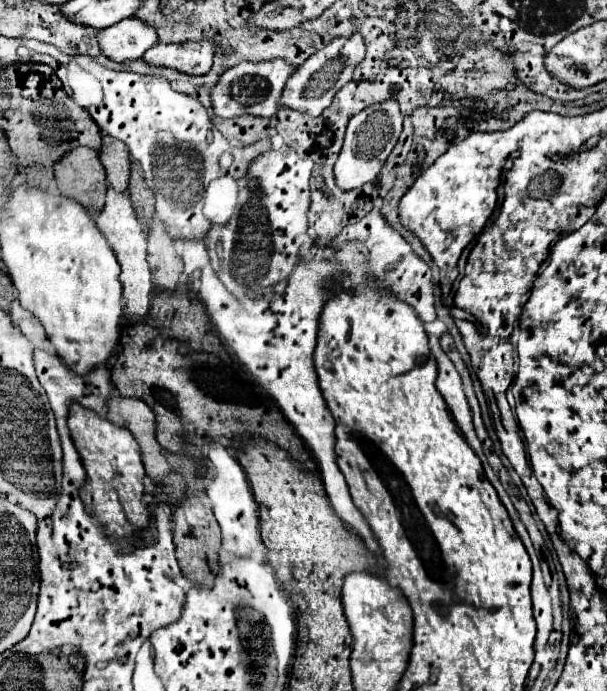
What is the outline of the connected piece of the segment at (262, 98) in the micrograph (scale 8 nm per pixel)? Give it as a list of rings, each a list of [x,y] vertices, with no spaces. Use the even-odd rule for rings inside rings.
[[[242,60],[240,64],[228,68],[212,90],[214,112],[220,118],[234,118],[240,114],[272,116],[274,112],[278,112],[282,90],[296,70],[298,66],[286,60]]]

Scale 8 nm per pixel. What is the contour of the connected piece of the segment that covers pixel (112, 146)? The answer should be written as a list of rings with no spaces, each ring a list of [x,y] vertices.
[[[112,136],[102,138],[100,162],[104,164],[108,184],[120,192],[128,190],[128,174],[130,174],[130,154],[124,144]]]

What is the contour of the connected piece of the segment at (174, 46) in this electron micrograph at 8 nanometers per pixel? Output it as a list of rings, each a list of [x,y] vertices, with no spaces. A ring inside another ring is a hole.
[[[198,40],[198,42],[158,42],[150,52],[144,54],[144,60],[156,66],[176,68],[186,74],[202,76],[212,68],[214,58],[214,42]]]

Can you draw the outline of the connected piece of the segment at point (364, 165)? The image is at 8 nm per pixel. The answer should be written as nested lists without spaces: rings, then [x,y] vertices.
[[[384,100],[384,102],[370,104],[362,112],[358,112],[356,116],[350,118],[348,128],[346,128],[344,146],[342,146],[336,166],[334,166],[336,184],[342,190],[360,188],[362,184],[366,184],[378,176],[384,160],[388,158],[388,154],[392,152],[392,148],[398,142],[398,136],[402,132],[402,120],[404,120],[404,116],[402,116],[400,104],[396,100]]]

